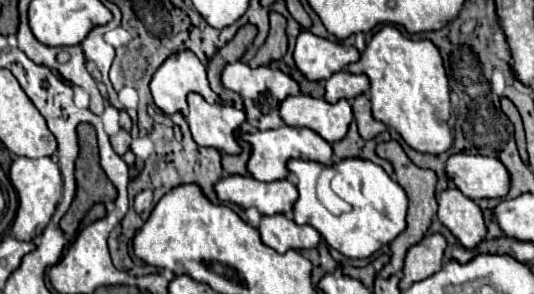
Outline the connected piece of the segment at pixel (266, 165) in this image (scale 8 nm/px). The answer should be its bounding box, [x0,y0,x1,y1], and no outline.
[243,126,333,182]

